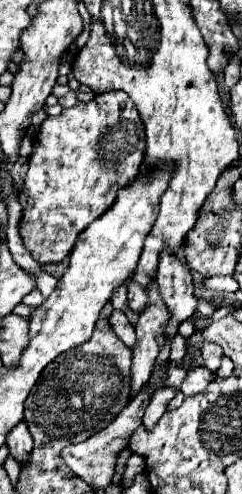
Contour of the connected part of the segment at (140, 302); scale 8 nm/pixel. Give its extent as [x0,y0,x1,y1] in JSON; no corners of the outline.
[128,281,149,310]

